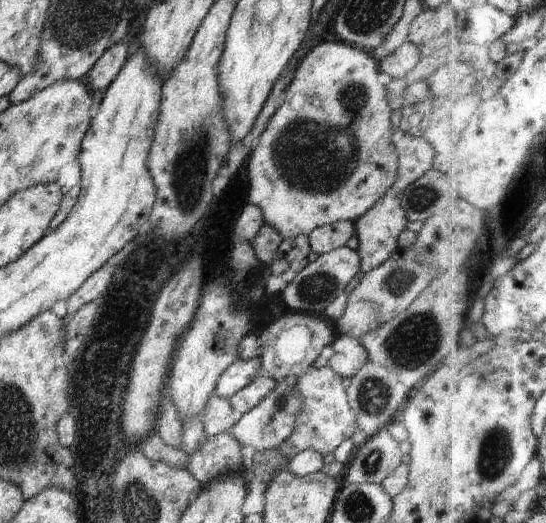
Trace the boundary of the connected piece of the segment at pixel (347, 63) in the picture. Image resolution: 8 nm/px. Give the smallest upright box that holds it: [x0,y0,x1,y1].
[249,42,398,239]

